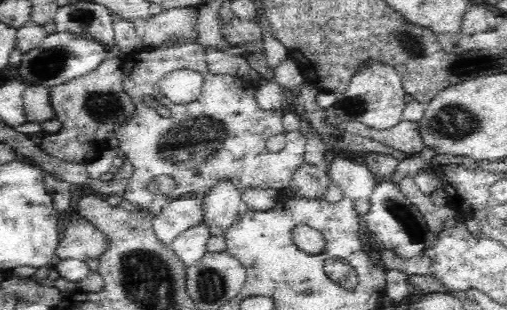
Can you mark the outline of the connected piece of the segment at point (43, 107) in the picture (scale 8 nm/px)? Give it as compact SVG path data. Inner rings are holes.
M26 83L23 93L24 112L27 120L33 123L47 123L57 116L52 104L52 89L45 85Z

